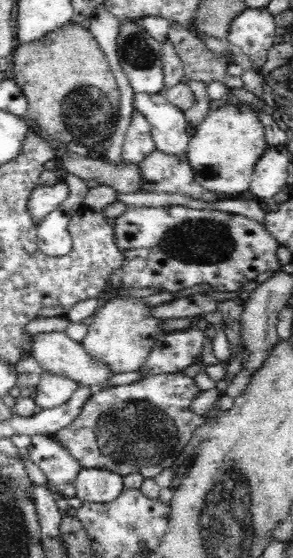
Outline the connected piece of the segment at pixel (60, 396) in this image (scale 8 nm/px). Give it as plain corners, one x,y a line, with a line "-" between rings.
44,371
40,374
39,384
36,386
36,404
43,410
55,408
69,400
77,387
78,384
70,378

